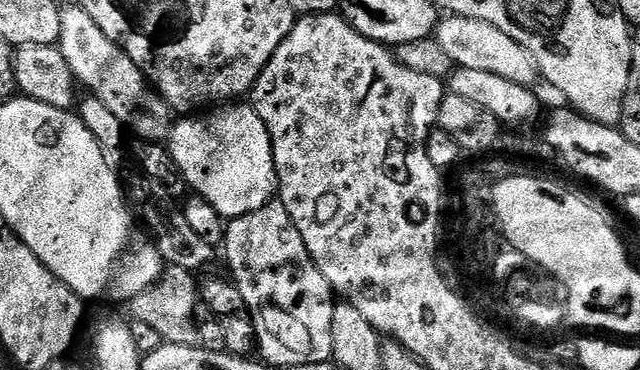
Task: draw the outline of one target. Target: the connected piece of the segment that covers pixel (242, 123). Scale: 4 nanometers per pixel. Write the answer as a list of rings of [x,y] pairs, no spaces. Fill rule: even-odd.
[[[228,104],[199,116],[181,118],[166,139],[167,148],[184,181],[199,197],[214,204],[221,218],[241,218],[273,201],[278,183],[272,145],[266,124],[262,124],[252,105]]]

